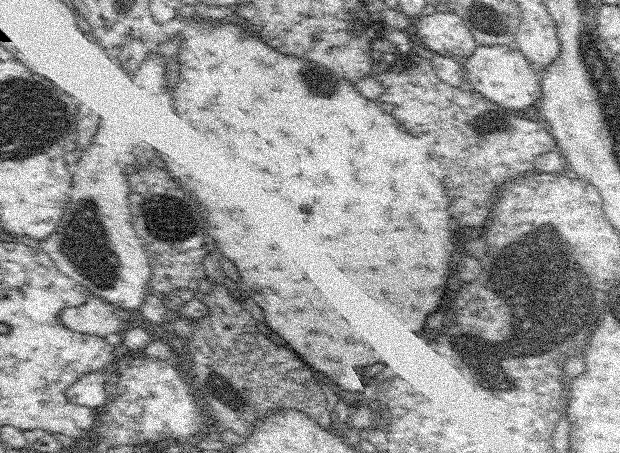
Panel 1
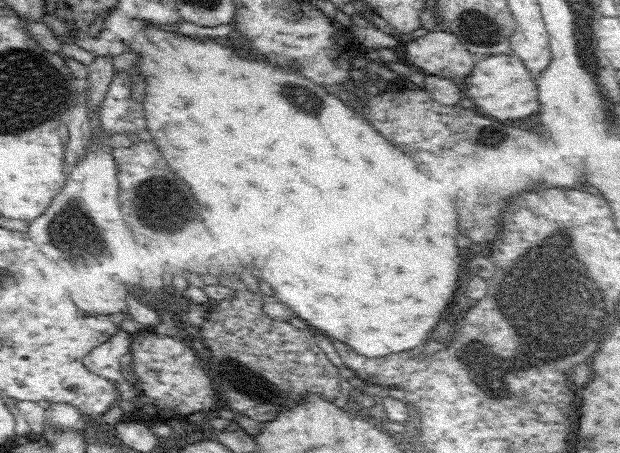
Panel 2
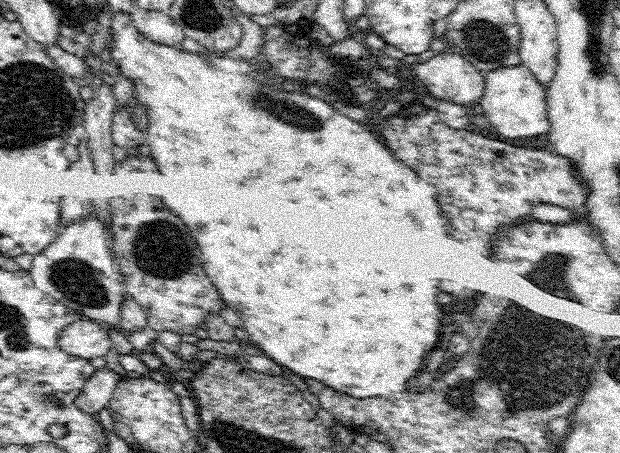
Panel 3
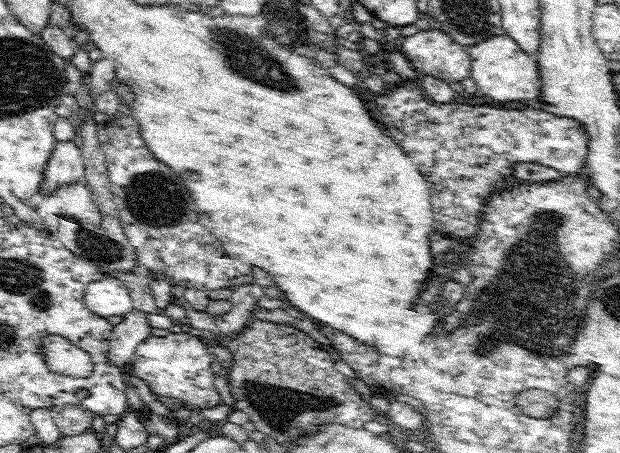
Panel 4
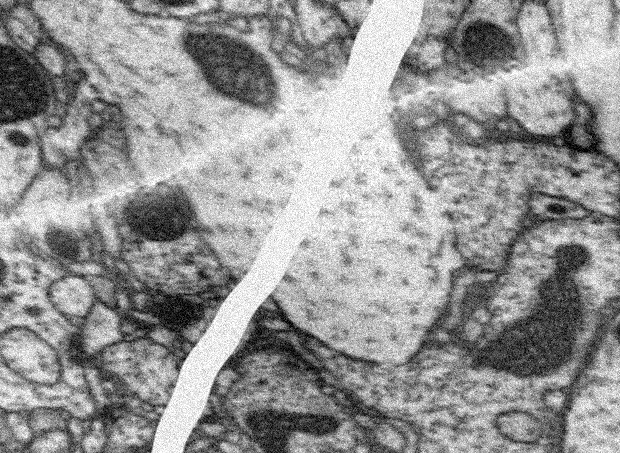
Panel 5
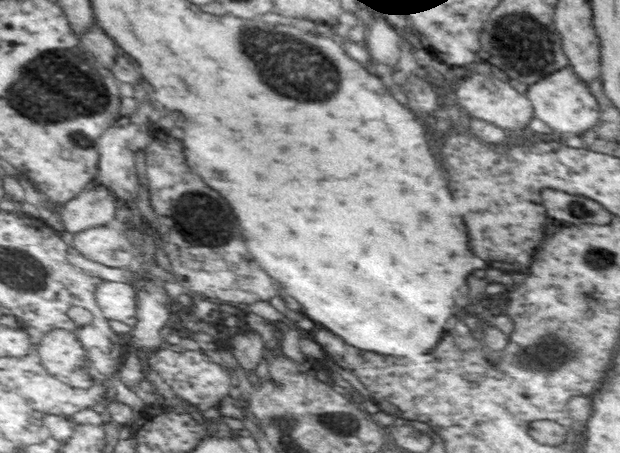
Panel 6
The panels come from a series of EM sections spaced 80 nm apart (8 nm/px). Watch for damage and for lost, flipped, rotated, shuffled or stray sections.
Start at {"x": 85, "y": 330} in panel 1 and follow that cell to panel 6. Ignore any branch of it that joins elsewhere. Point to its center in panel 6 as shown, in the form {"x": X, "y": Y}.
{"x": 118, "y": 301}

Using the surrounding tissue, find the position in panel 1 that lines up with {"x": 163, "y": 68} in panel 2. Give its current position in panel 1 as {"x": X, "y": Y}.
{"x": 190, "y": 63}

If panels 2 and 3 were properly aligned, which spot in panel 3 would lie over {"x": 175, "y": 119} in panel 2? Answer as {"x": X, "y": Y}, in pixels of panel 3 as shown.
{"x": 181, "y": 146}

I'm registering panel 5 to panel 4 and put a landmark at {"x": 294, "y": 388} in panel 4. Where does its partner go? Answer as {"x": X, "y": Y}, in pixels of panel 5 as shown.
{"x": 286, "y": 409}

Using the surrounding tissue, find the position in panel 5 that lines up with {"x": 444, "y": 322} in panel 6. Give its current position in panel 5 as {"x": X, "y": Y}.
{"x": 426, "y": 320}

